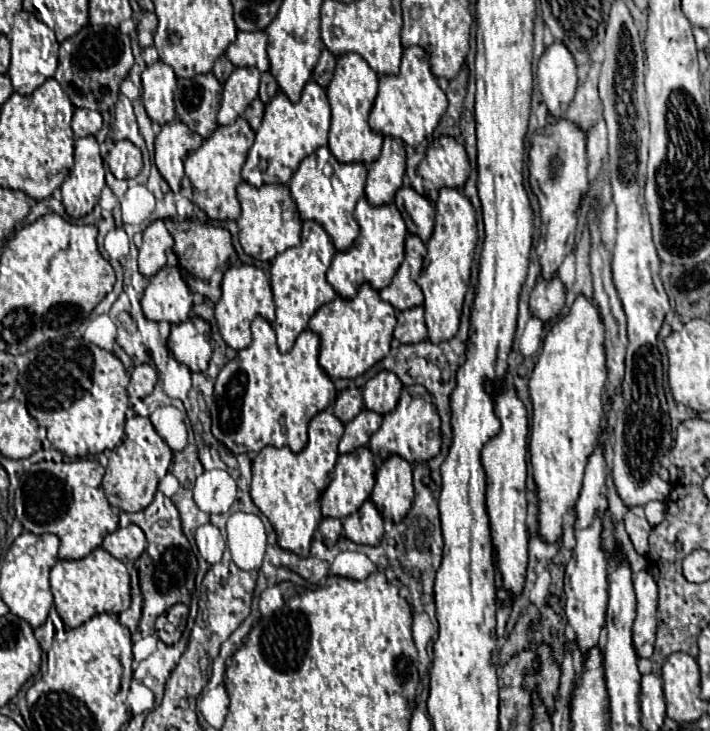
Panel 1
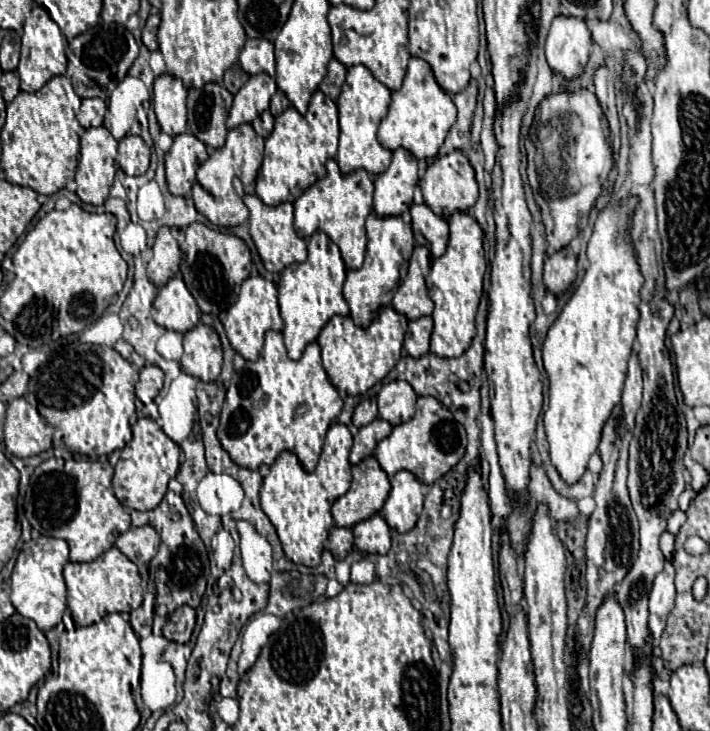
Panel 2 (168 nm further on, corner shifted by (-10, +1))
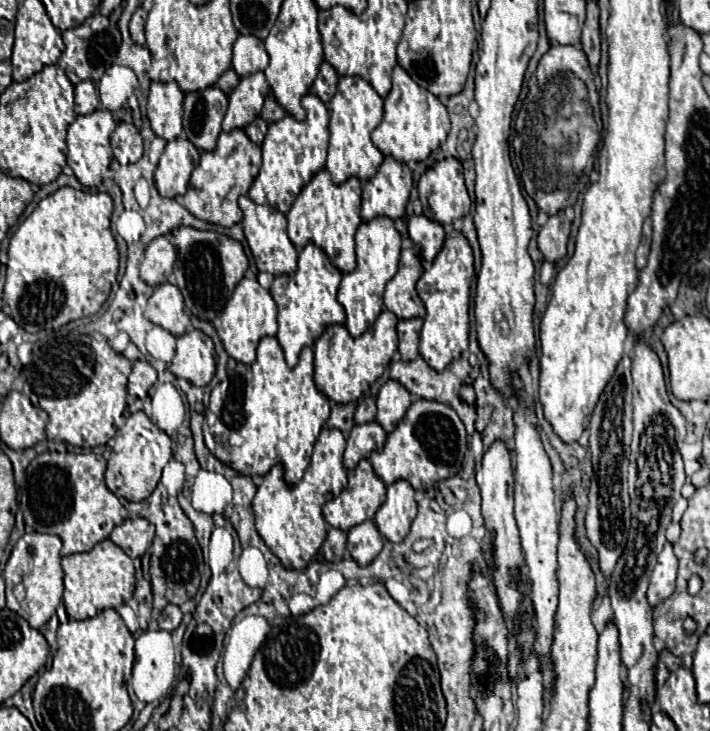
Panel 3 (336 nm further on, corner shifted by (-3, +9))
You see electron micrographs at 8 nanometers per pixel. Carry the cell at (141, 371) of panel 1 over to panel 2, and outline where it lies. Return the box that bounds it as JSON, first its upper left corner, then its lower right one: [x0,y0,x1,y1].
[135,364,163,402]

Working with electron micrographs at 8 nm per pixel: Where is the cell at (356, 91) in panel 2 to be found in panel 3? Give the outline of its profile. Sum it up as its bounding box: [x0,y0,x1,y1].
[326,76,384,184]

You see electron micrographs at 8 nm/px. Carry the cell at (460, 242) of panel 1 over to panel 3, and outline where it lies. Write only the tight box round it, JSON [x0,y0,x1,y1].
[418,232,474,372]

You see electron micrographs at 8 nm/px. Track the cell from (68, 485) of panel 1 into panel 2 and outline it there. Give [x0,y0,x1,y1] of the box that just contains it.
[29,456,131,562]

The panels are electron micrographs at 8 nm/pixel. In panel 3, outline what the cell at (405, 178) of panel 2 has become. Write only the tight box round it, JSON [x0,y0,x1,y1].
[362,156,412,220]

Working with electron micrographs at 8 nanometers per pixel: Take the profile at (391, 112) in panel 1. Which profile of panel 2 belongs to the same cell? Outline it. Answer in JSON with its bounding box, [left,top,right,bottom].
[377,58,457,158]

